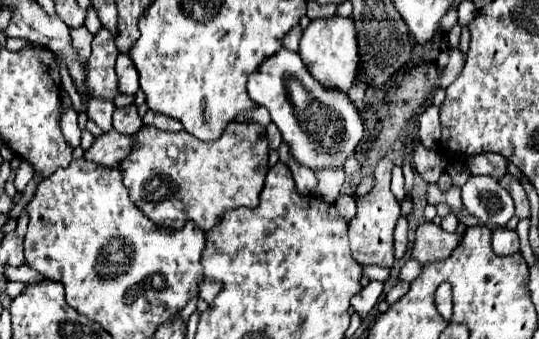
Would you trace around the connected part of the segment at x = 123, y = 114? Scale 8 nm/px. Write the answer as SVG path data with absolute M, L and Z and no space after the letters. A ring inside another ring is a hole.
M128 105L114 111L114 129L122 135L132 135L142 127L142 119L138 115L136 105Z

